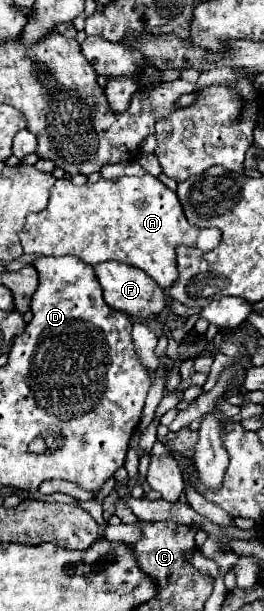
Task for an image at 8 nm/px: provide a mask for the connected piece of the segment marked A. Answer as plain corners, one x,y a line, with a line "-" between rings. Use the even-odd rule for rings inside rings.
123,175
81,187
73,185
69,179
57,179
51,187
47,209
27,215
19,239
23,251
33,255
75,255
89,265
111,259
123,261
143,269
165,289
175,281
175,247
189,245
211,251
221,243
221,231
191,227
177,195
157,177

